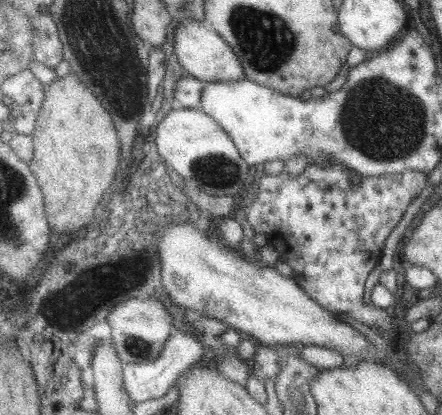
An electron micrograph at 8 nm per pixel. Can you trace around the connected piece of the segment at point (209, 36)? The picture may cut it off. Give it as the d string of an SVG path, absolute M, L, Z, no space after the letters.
M189 17L189 20L183 20L175 32L175 52L179 56L179 62L189 75L193 75L199 80L205 82L227 82L245 79L245 72L239 66L239 58L233 52L233 48L221 38L222 35L206 20L197 20Z

